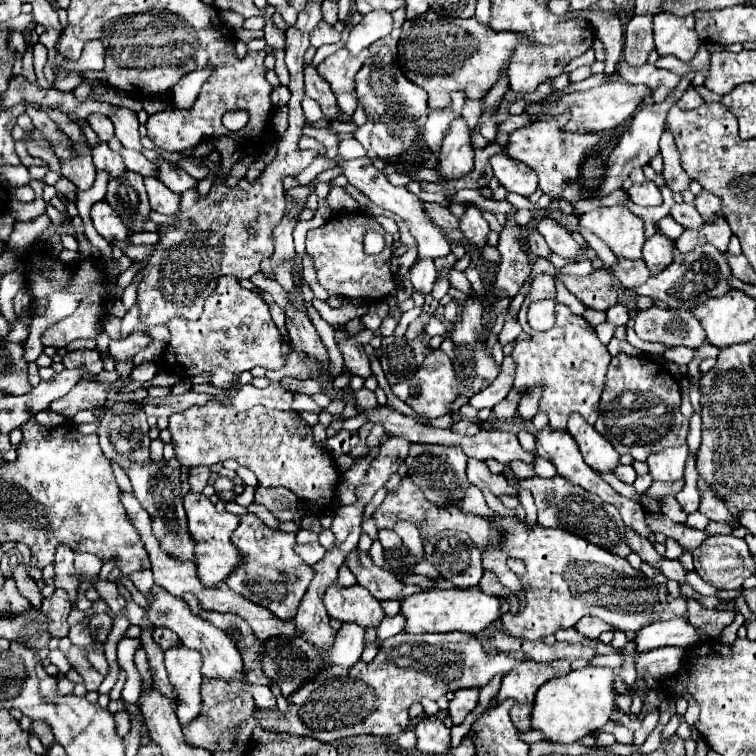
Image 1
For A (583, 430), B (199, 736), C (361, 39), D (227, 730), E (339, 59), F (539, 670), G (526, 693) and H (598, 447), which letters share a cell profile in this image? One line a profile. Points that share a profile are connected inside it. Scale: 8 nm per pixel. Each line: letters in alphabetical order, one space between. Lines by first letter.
A H
B D
C
E
F G

